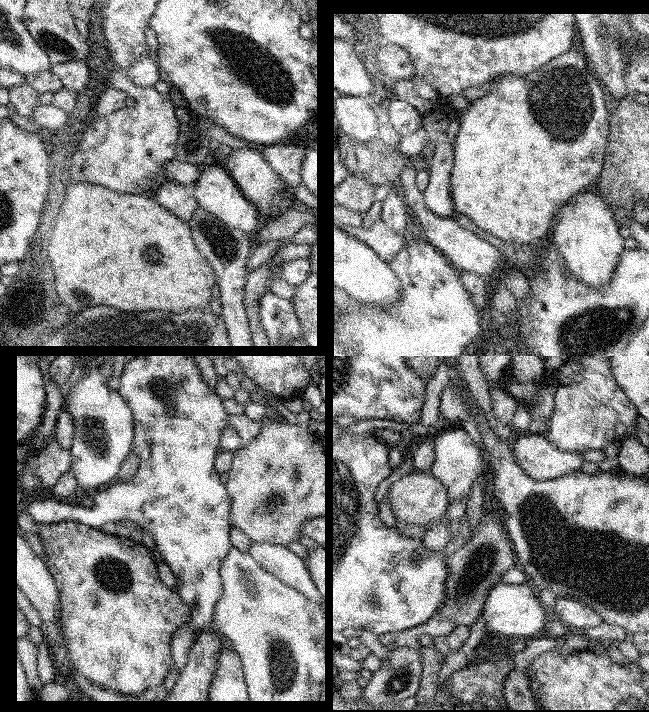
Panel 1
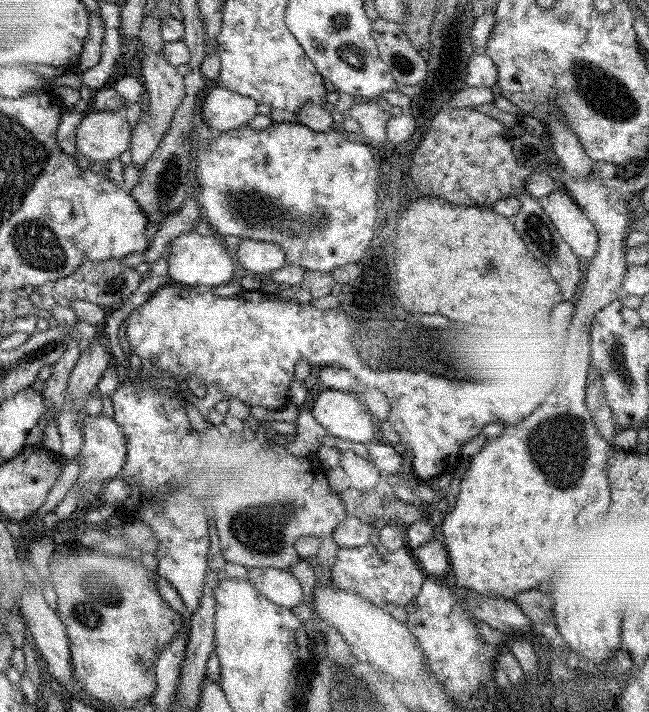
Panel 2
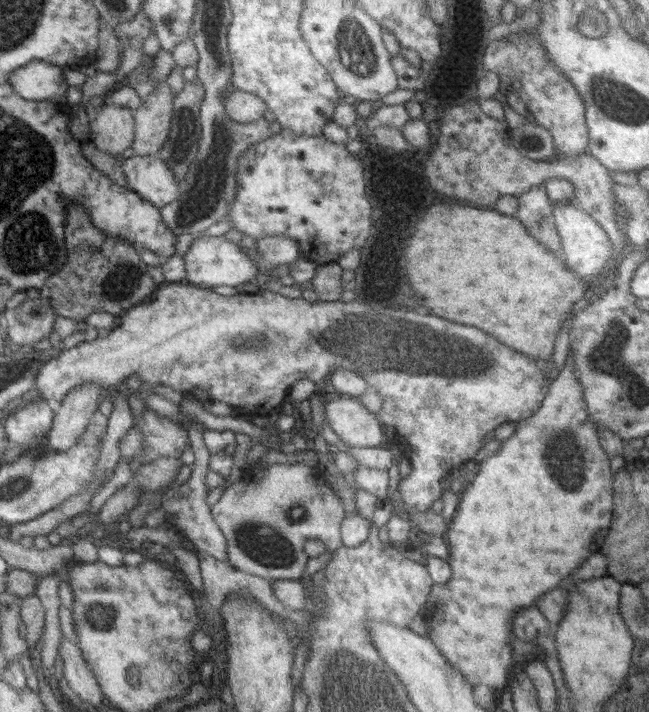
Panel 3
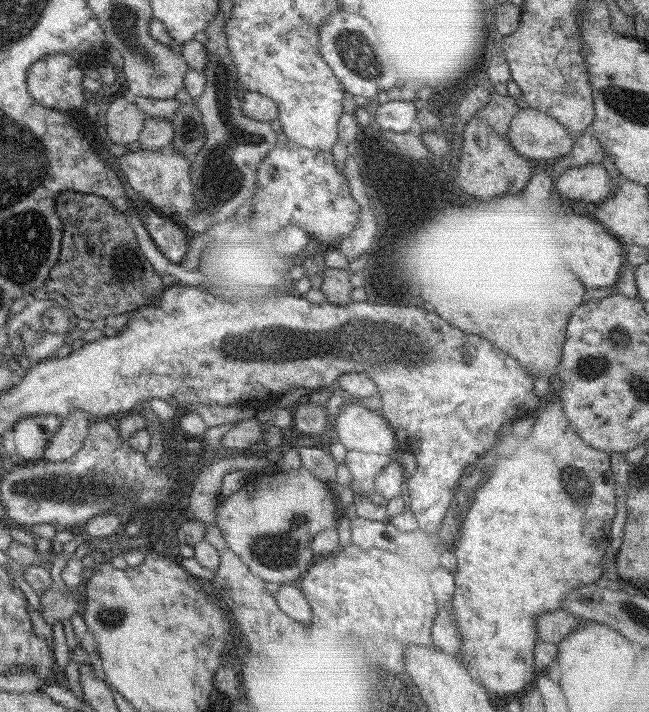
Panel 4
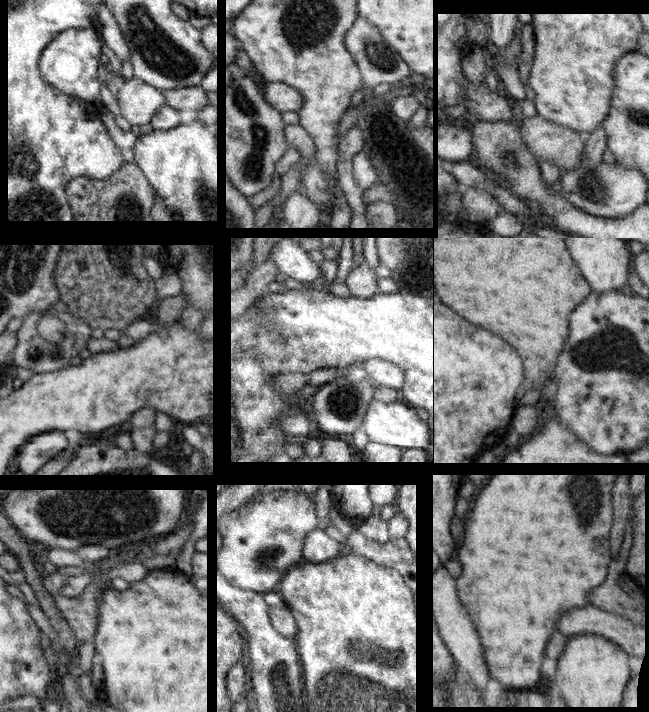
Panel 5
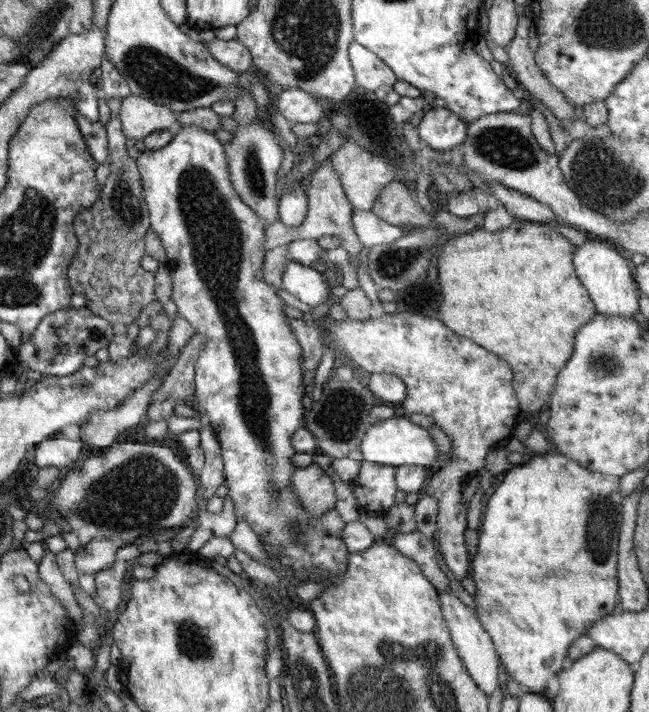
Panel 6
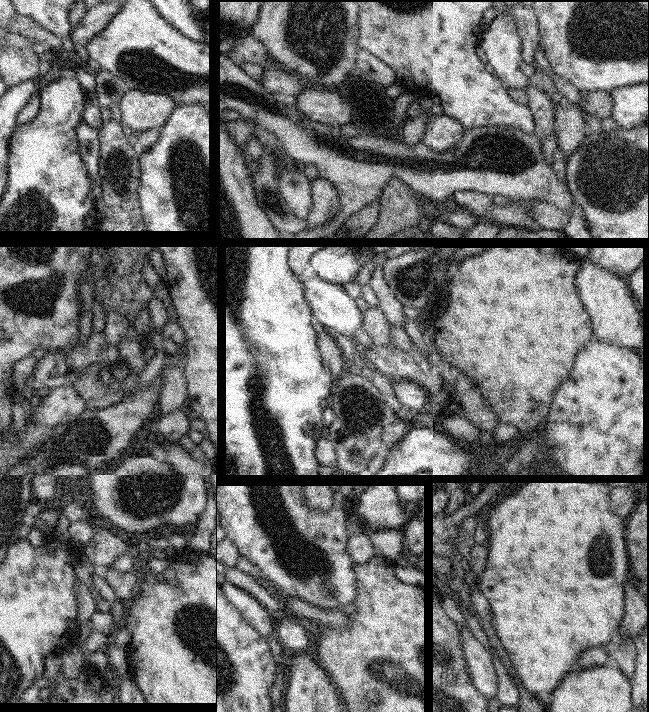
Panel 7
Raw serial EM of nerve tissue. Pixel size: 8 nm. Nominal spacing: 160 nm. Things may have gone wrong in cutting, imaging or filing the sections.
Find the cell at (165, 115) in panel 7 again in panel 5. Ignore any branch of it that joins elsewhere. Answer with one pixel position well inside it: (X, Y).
(139, 103)

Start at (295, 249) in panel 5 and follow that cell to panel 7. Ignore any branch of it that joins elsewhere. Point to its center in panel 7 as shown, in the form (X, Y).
(330, 303)

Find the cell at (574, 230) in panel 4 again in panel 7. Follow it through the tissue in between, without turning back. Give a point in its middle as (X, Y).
(612, 308)

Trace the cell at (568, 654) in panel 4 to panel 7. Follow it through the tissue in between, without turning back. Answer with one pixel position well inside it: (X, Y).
(590, 707)

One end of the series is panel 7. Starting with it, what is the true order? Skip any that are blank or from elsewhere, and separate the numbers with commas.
7, 6, 5, 4, 3, 2, 1

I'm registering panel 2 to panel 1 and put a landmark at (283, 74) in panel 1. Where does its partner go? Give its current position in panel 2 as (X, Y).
(615, 85)

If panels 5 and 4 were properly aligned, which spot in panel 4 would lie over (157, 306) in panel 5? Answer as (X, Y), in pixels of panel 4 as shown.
(161, 298)

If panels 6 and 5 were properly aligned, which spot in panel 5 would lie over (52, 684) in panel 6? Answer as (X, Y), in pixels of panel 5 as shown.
(43, 699)

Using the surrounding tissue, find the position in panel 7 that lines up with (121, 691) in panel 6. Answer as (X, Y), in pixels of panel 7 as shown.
(120, 682)

